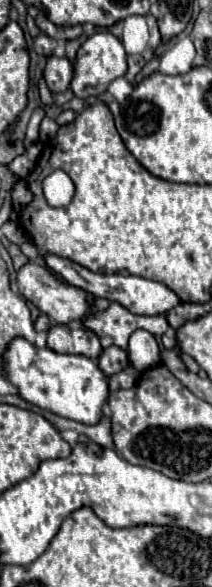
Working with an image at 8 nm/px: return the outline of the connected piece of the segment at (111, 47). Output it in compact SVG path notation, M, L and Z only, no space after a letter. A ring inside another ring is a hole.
M96 32L92 34L78 50L74 60L74 76L72 76L72 90L78 98L98 96L102 94L108 84L126 74L126 52L122 42L110 32Z

